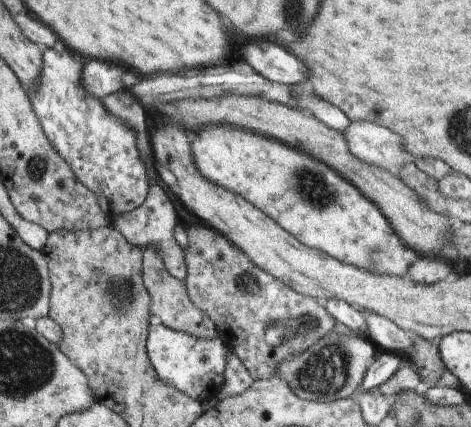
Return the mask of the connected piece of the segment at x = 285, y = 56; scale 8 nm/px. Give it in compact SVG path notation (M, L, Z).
M251 40L240 49L243 61L269 82L284 85L307 85L310 73L301 60L296 59L284 45L267 40Z

